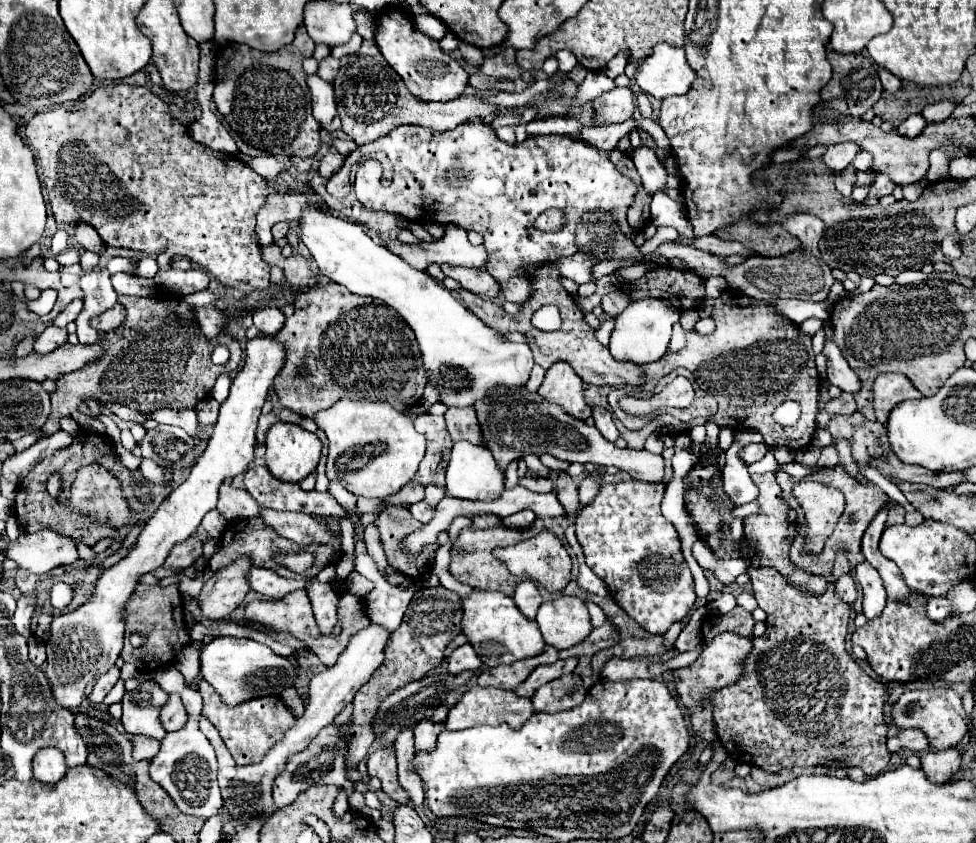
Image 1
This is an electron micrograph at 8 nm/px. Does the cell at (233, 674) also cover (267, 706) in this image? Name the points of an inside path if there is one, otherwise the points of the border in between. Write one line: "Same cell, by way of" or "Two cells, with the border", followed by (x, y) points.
Two cells, with the border (200, 677), (203, 677), (204, 681), (209, 682), (216, 690), (216, 693), (219, 694), (221, 700), (229, 706), (236, 706), (253, 698), (279, 695)

